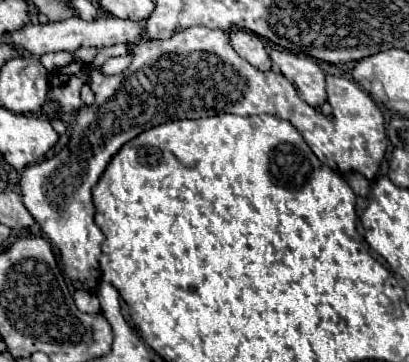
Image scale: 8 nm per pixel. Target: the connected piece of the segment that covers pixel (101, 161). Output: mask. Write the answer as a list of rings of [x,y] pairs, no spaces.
[[[192,27],[180,33],[174,33],[166,41],[140,41],[132,47],[134,59],[130,67],[122,75],[114,77],[104,77],[98,71],[90,75],[88,85],[96,93],[96,103],[90,107],[84,107],[76,113],[74,129],[70,135],[68,153],[66,147],[52,159],[46,159],[42,163],[30,165],[22,171],[20,175],[20,191],[22,191],[22,201],[26,209],[32,213],[36,223],[42,227],[42,231],[48,235],[52,245],[60,251],[60,259],[64,263],[64,269],[70,277],[72,283],[82,283],[76,285],[78,289],[94,293],[98,283],[100,283],[100,245],[104,241],[102,231],[94,223],[94,203],[92,203],[92,189],[106,171],[110,159],[120,151],[124,143],[134,139],[146,129],[152,129],[156,125],[174,121],[174,119],[202,119],[202,117],[212,117],[220,113],[234,113],[234,115],[258,115],[258,113],[268,113],[278,119],[290,121],[304,141],[310,145],[314,155],[328,165],[336,175],[344,177],[348,173],[360,173],[368,181],[374,181],[380,169],[380,163],[384,159],[386,147],[388,147],[388,137],[384,129],[384,115],[378,109],[378,105],[372,101],[372,97],[362,91],[354,81],[336,77],[336,75],[326,75],[326,91],[328,99],[332,103],[332,117],[326,117],[320,109],[308,105],[302,101],[294,89],[294,85],[280,73],[280,71],[260,71],[252,67],[248,61],[244,61],[230,45],[228,33],[216,31],[216,29],[206,29],[206,27]]]

